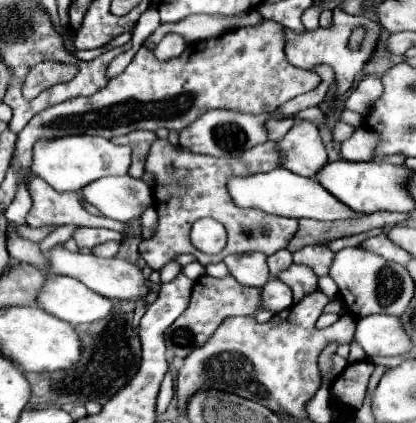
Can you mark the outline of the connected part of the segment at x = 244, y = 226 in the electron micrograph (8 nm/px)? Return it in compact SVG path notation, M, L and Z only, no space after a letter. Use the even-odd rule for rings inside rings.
M157 138L149 150L145 172L153 176L153 194L155 194L155 208L159 214L159 226L151 240L143 240L139 244L139 254L153 270L161 270L179 254L195 254L197 260L203 266L207 266L211 262L221 262L229 254L263 252L269 256L285 248L287 242L297 232L297 224L299 224L297 218L273 216L257 208L241 208L233 202L233 198L227 192L229 178L269 172L279 166L281 162L279 162L277 142L269 142L269 140L257 144L241 158L215 158L215 156L193 154L183 146L173 146L169 144L169 140ZM205 216L213 216L227 230L227 246L219 254L205 254L191 244L189 238L191 224Z

